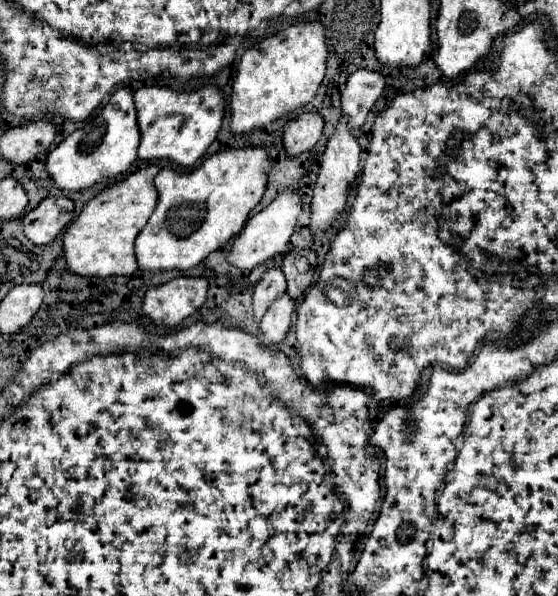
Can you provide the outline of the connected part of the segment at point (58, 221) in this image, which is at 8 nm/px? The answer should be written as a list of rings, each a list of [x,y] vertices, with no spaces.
[[[49,196],[39,202],[37,208],[25,214],[25,236],[33,244],[49,244],[75,214],[75,204],[67,196]]]

